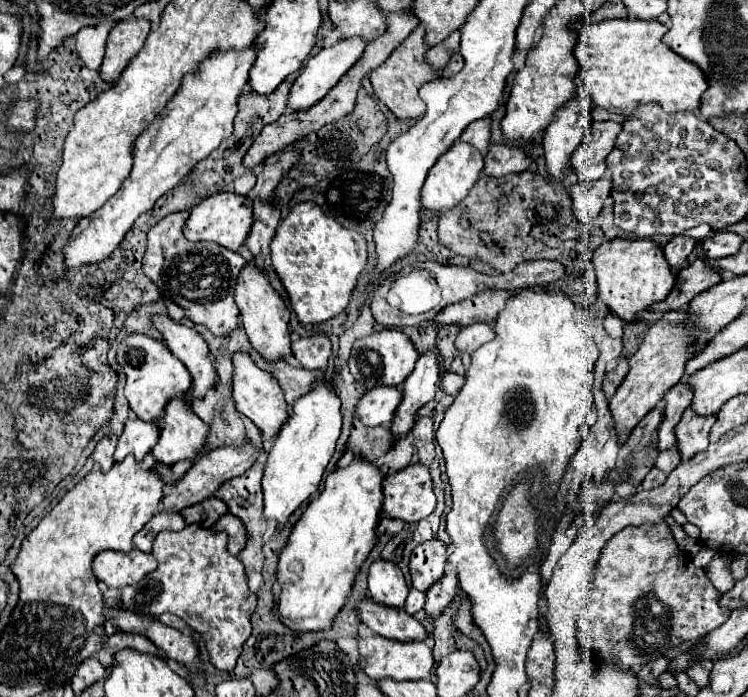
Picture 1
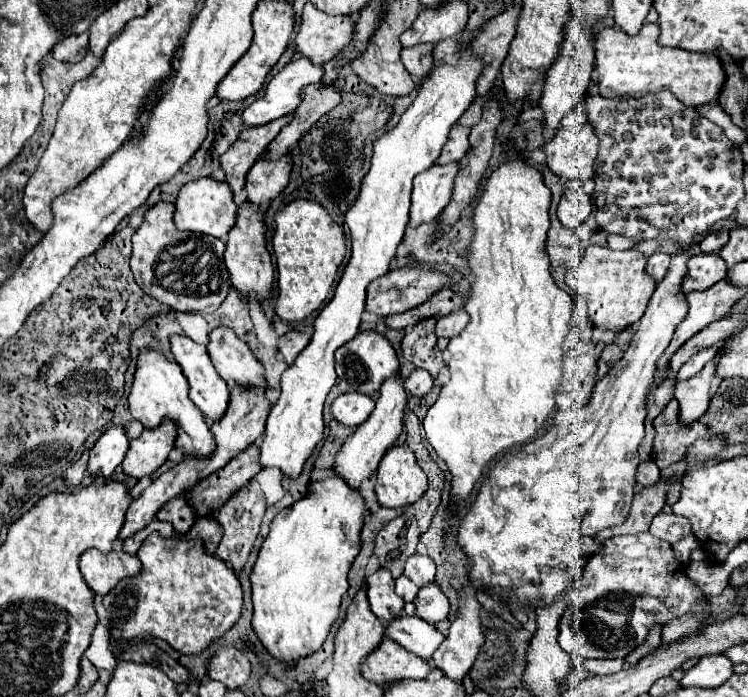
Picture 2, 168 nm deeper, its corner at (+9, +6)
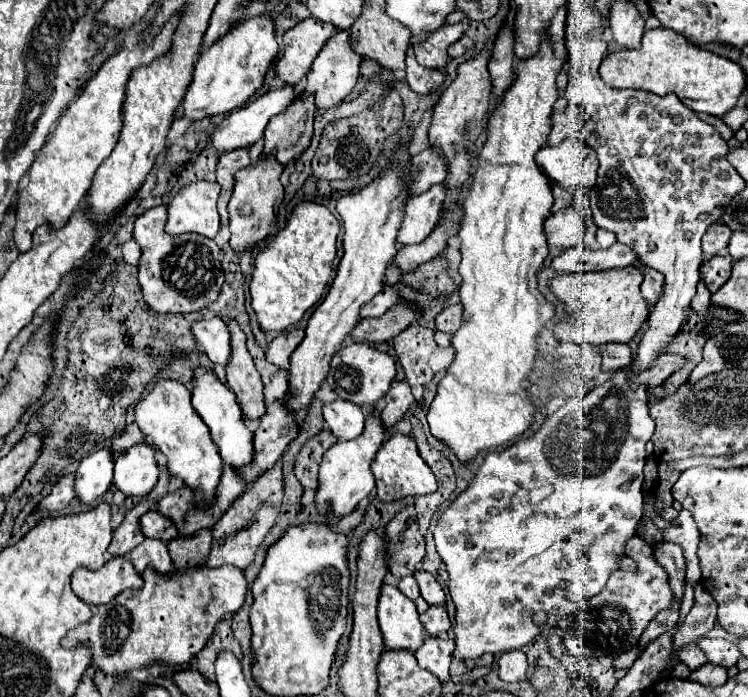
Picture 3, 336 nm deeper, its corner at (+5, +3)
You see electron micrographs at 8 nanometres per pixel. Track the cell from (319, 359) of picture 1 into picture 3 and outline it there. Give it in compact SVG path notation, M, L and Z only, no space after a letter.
M295 328L295 330L279 334L267 348L267 360L271 364L287 370L289 368L289 358L295 352L295 348L301 344L303 336L305 336L305 332L301 328Z

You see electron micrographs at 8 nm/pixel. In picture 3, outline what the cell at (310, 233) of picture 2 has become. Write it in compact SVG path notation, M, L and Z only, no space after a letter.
M301 202L289 216L287 226L259 252L251 280L251 304L263 330L283 332L295 326L311 306L323 300L333 276L339 230L337 218L325 206Z

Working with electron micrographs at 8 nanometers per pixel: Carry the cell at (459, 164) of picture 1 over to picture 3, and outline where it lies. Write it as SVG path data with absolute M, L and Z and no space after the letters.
M435 184L427 192L407 200L405 220L397 240L403 244L423 242L435 228L437 220L441 218L443 202L445 202L445 188L441 184Z

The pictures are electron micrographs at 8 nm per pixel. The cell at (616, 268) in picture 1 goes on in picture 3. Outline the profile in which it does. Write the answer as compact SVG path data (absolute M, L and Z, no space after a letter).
M637 266L555 276L551 280L551 292L565 302L569 314L557 324L555 336L561 342L589 342L593 346L629 342L641 330L645 316L649 316L649 304L639 290L641 282L643 274Z

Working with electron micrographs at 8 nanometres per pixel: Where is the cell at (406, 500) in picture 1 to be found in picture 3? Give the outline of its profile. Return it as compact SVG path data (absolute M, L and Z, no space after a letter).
M389 436L373 460L373 474L377 480L377 498L381 502L395 502L407 496L423 496L437 490L437 480L429 466L421 460L415 440L411 436Z

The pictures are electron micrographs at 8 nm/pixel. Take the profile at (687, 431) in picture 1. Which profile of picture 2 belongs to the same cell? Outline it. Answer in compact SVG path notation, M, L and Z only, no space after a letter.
M711 361L701 369L701 373L693 375L691 379L677 381L675 397L681 405L679 419L683 423L693 423L695 419L699 419L707 411L709 399L717 391L719 383L721 381L715 375L715 369L713 369Z

